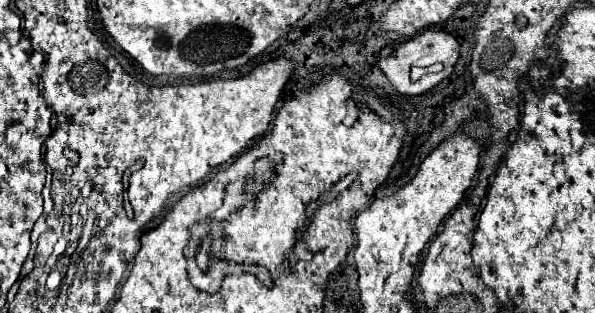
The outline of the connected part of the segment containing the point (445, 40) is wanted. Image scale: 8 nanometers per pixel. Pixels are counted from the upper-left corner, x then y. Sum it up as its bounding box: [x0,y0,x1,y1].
[379,29,459,95]

